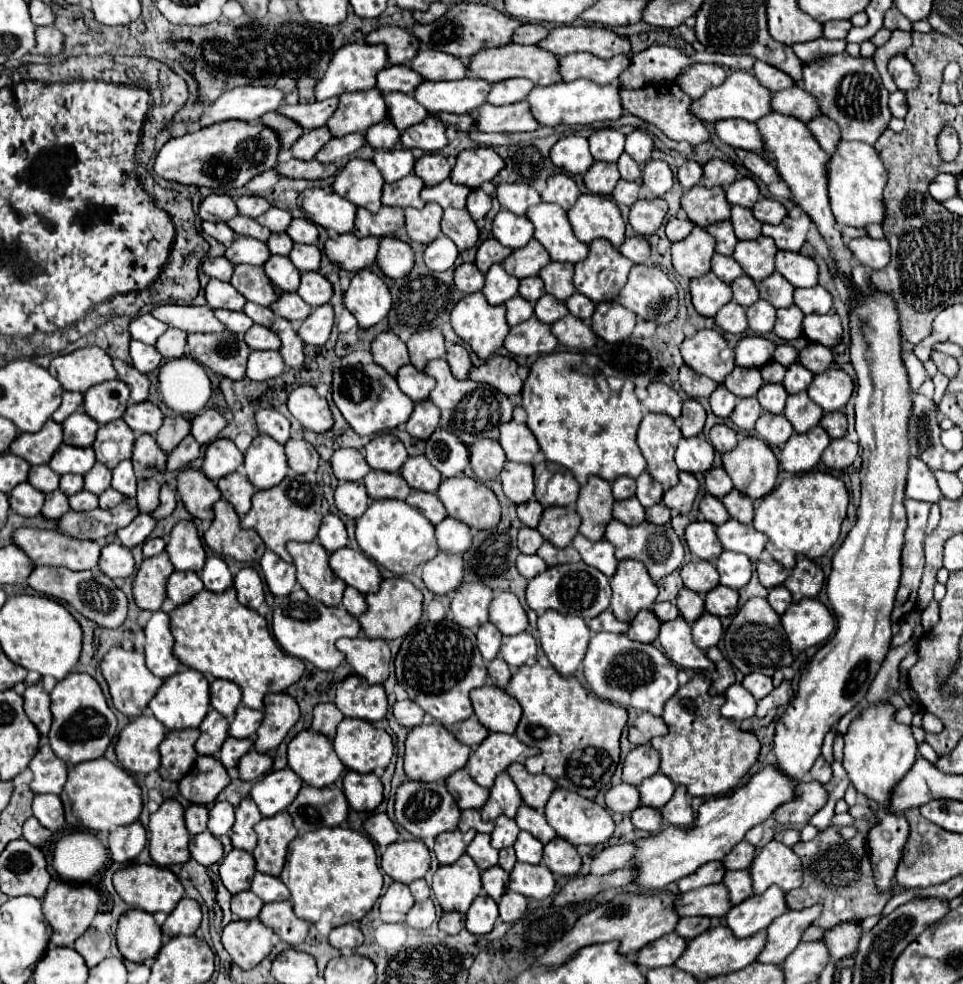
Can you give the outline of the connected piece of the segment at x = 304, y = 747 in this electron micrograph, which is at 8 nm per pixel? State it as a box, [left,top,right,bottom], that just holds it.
[288,730,344,788]

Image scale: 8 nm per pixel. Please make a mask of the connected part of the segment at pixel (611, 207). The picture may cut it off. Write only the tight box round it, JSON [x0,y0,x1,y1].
[568,194,626,248]

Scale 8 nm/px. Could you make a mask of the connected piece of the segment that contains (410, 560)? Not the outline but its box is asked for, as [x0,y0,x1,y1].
[356,500,438,576]

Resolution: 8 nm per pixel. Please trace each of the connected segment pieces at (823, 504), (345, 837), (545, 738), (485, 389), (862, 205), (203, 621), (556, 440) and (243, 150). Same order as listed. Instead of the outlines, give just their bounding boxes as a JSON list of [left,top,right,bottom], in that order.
[[754,472,848,570],[280,828,382,926],[506,664,628,800],[424,360,512,444],[828,140,886,228],[170,588,304,710],[522,352,646,486],[154,120,280,190]]

